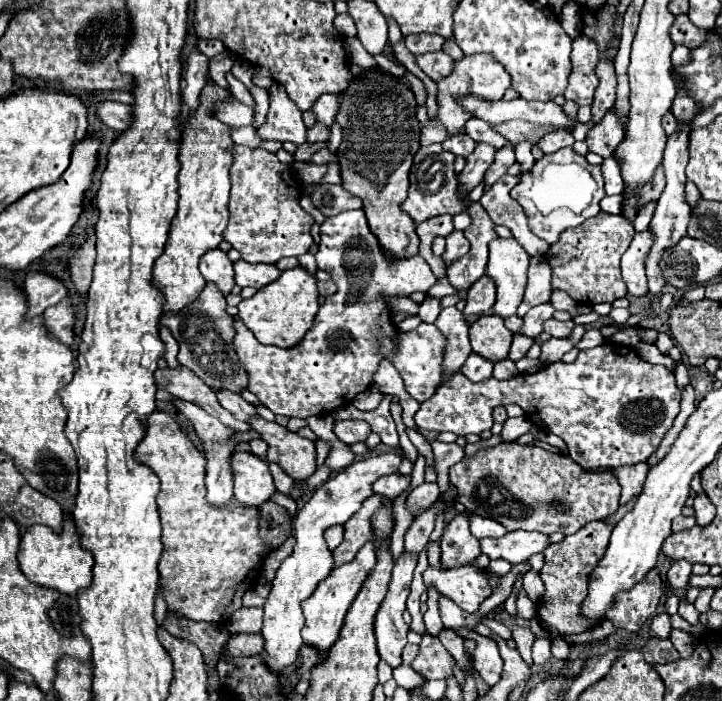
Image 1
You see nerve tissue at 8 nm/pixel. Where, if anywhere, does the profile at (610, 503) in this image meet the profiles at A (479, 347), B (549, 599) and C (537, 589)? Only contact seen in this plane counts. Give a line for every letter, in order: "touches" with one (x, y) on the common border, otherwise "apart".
A: apart
B: touches (583, 526)
C: apart

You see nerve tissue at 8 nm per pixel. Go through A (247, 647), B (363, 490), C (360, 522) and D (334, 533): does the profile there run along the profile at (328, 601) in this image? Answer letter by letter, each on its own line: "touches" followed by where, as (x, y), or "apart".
A: apart
B: touches (304, 600)
C: touches (354, 556)
D: apart

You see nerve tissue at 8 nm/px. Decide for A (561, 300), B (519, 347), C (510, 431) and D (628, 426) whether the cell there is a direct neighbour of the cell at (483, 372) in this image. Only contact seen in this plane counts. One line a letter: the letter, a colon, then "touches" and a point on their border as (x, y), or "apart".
A: apart
B: apart
C: apart
D: touches (472, 380)

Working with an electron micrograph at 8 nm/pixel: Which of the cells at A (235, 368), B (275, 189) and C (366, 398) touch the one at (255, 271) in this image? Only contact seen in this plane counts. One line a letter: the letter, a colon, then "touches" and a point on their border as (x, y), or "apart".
A: apart
B: touches (258, 262)
C: apart

